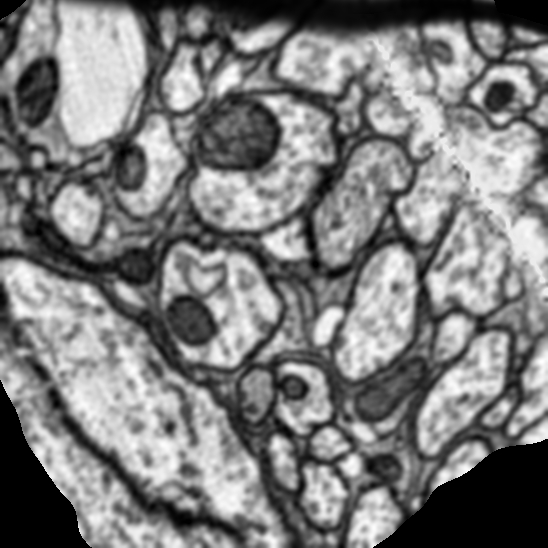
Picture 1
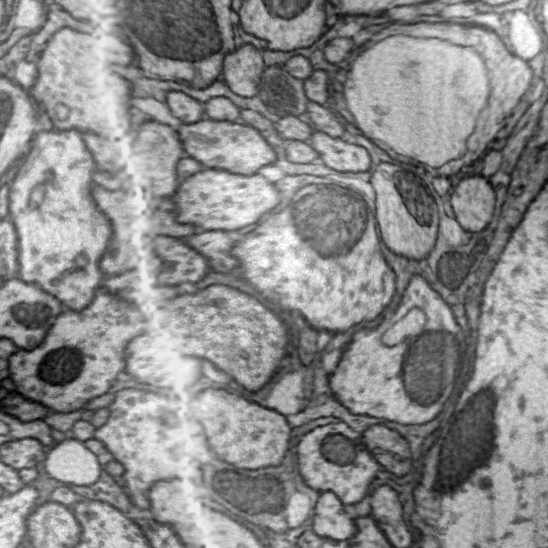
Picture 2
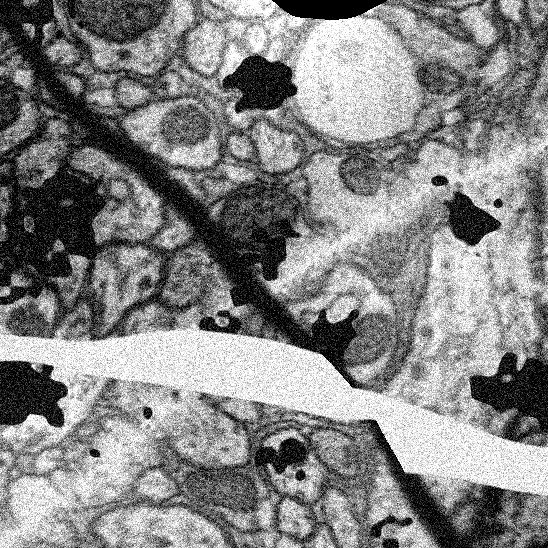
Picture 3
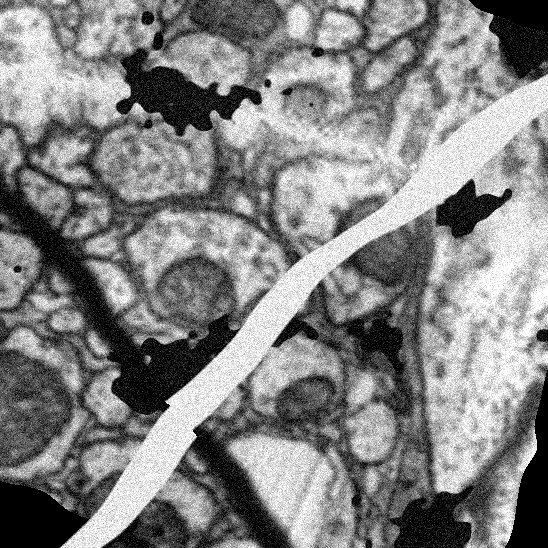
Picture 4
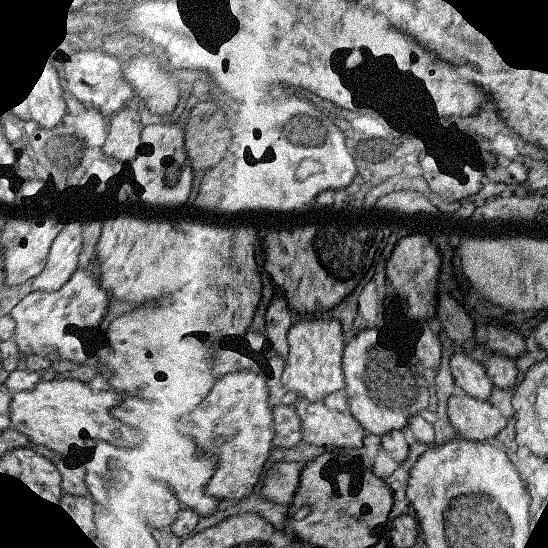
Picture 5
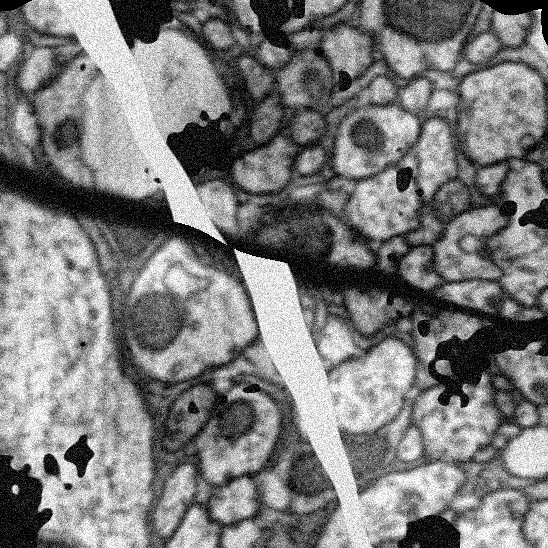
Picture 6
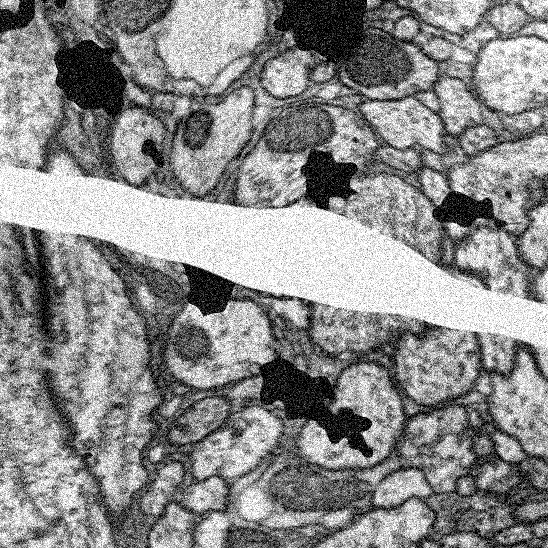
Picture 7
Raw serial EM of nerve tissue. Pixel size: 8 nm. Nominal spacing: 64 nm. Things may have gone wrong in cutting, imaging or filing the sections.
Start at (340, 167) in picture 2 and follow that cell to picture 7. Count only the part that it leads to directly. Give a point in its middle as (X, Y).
(288, 76)

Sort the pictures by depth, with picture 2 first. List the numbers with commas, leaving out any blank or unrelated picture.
2, 4, 6, 3, 1, 5, 7

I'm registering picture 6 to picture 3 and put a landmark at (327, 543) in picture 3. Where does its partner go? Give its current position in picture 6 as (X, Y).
(186, 526)

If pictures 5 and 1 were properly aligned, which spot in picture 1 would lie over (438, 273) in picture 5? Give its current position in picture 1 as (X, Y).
(163, 70)

